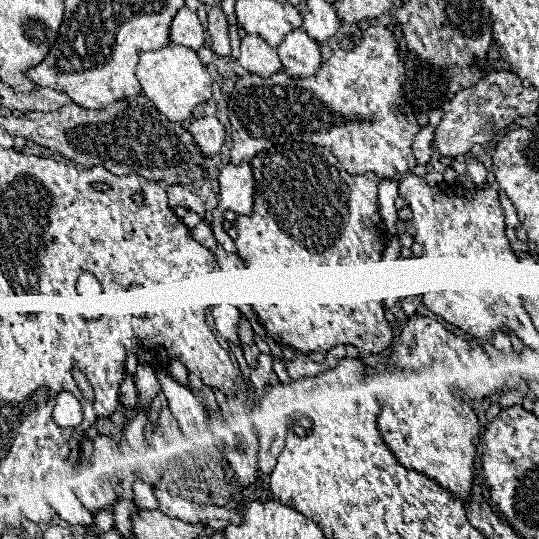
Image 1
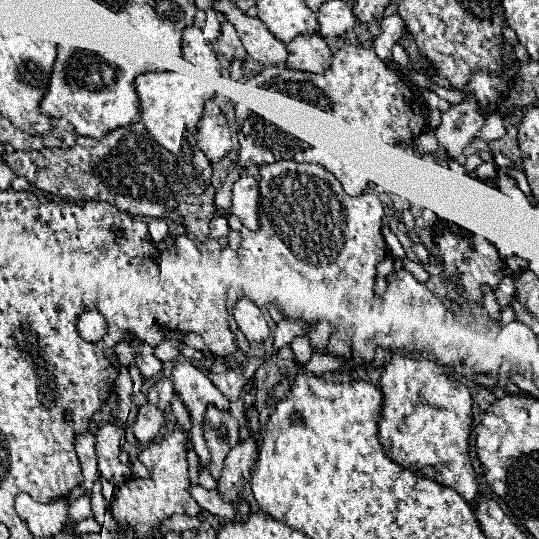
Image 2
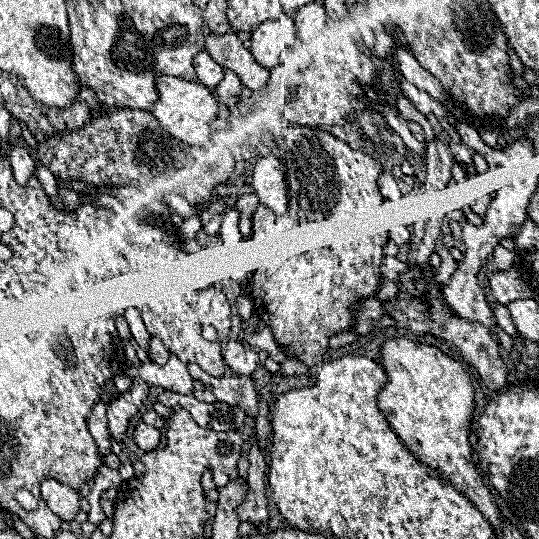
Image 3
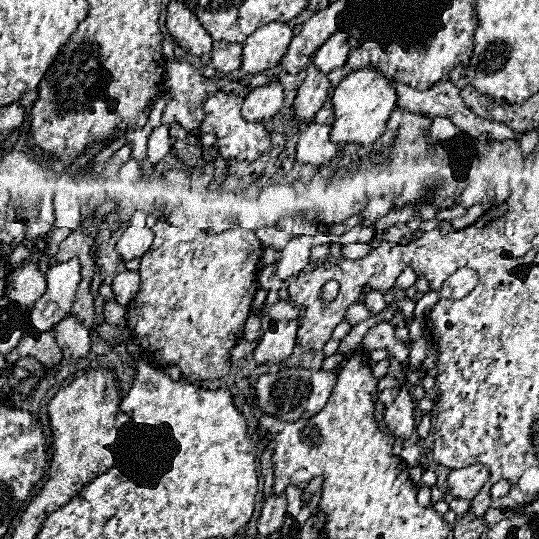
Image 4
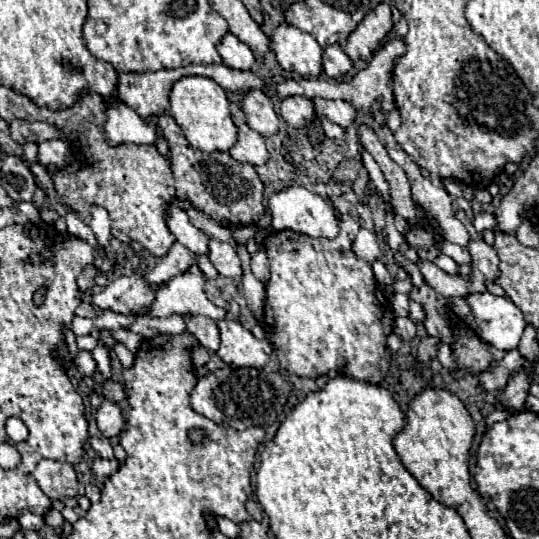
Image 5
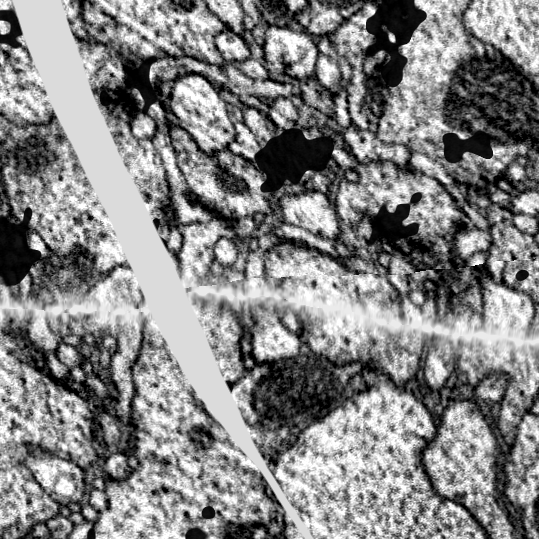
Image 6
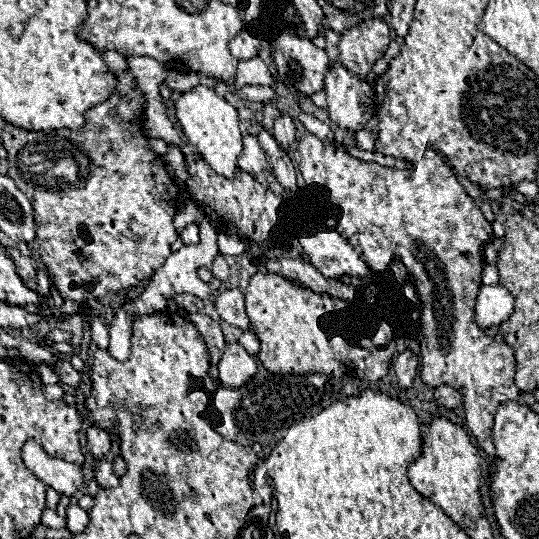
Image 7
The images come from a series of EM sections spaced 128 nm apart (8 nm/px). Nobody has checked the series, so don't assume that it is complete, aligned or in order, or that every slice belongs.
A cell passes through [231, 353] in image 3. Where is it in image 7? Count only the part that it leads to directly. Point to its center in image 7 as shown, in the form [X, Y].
[237, 367]

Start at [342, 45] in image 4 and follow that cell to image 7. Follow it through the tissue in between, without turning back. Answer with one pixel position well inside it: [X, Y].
[246, 45]

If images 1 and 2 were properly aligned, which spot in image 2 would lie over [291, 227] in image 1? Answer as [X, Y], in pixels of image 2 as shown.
[292, 238]

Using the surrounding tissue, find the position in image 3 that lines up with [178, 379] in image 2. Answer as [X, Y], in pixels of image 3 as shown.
[183, 407]

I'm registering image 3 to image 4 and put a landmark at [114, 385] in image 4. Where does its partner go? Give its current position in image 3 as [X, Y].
[402, 361]

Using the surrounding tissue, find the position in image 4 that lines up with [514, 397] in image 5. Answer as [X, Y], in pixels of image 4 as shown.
[3, 397]

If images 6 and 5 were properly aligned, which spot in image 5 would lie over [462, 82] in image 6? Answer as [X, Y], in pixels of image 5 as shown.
[466, 90]

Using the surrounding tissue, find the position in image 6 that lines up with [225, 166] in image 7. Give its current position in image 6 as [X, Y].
[218, 154]

